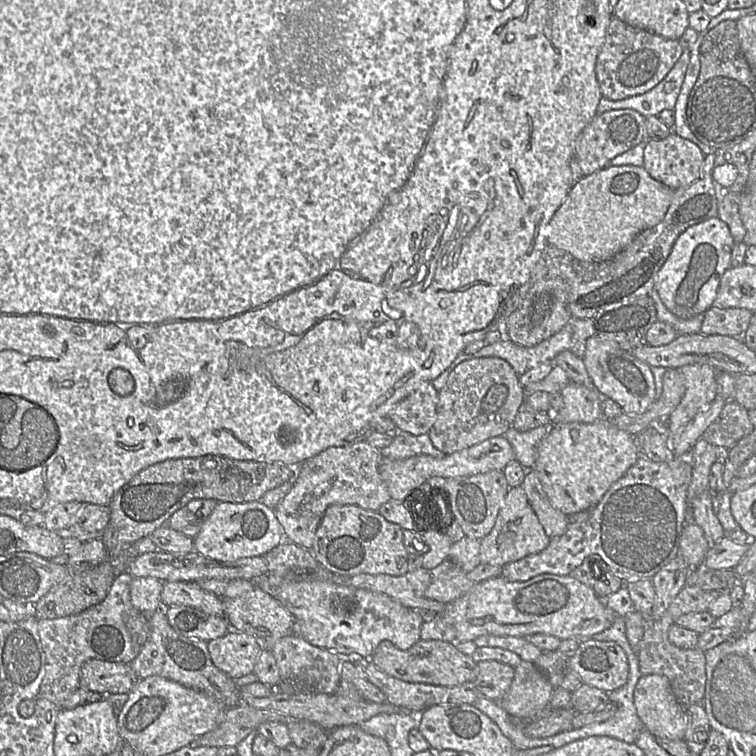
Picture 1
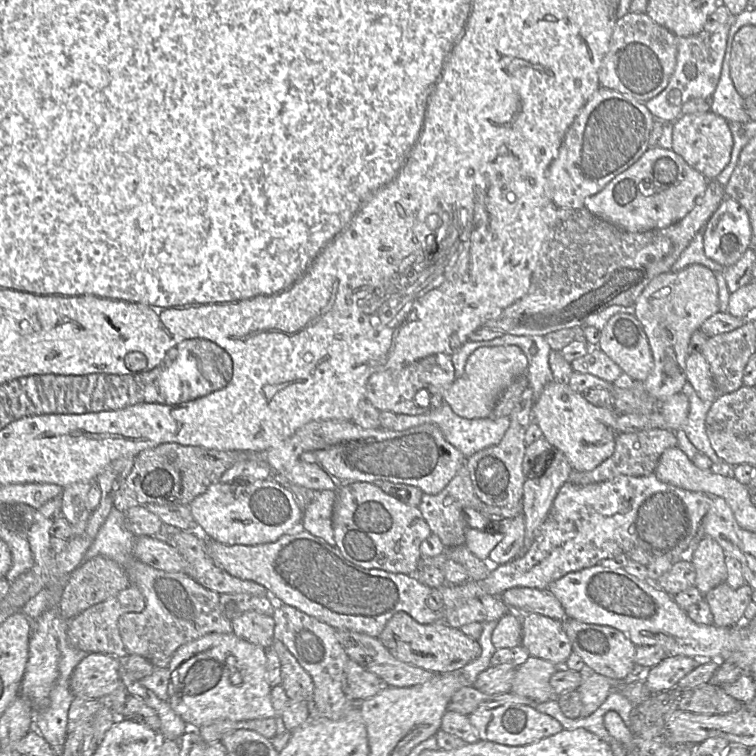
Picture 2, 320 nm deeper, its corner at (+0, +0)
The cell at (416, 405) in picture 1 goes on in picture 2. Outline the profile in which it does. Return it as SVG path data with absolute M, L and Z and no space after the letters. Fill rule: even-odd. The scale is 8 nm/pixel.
M436 353L396 370L372 374L366 384L366 400L380 412L390 411L396 415L411 416L429 414L442 406L444 403L442 390L448 388L455 379L451 356L445 353ZM423 389L429 392L429 405L425 407L421 407L415 402L417 392Z

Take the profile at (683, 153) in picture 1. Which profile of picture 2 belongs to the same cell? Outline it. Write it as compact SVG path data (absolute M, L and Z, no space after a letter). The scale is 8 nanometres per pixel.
M711 110L682 114L673 122L672 150L708 180L715 179L731 160L733 135L729 122Z

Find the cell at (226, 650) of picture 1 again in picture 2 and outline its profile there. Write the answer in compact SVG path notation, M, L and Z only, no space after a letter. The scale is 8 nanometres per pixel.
M248 611L232 621L233 634L253 644L270 649L274 641L275 621L256 611Z

